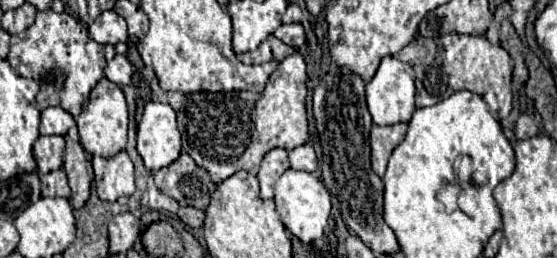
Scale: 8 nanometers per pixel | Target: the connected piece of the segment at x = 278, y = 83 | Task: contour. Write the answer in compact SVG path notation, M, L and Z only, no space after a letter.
M294 52L292 56L284 58L278 64L262 94L254 92L190 94L186 108L178 112L180 124L184 122L186 128L188 154L200 168L204 168L210 174L214 184L224 182L238 170L246 170L258 174L260 196L274 198L276 180L290 168L286 150L302 146L308 140L307 93L306 63L300 52Z

